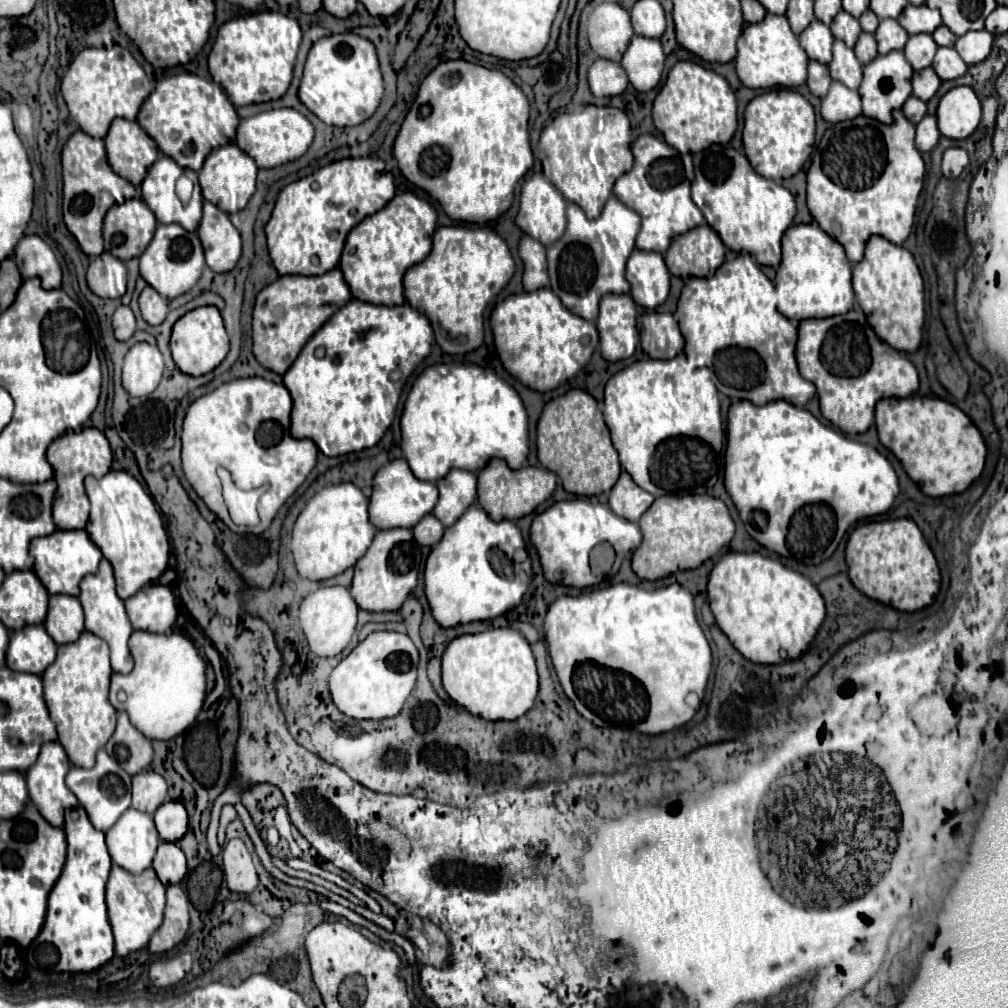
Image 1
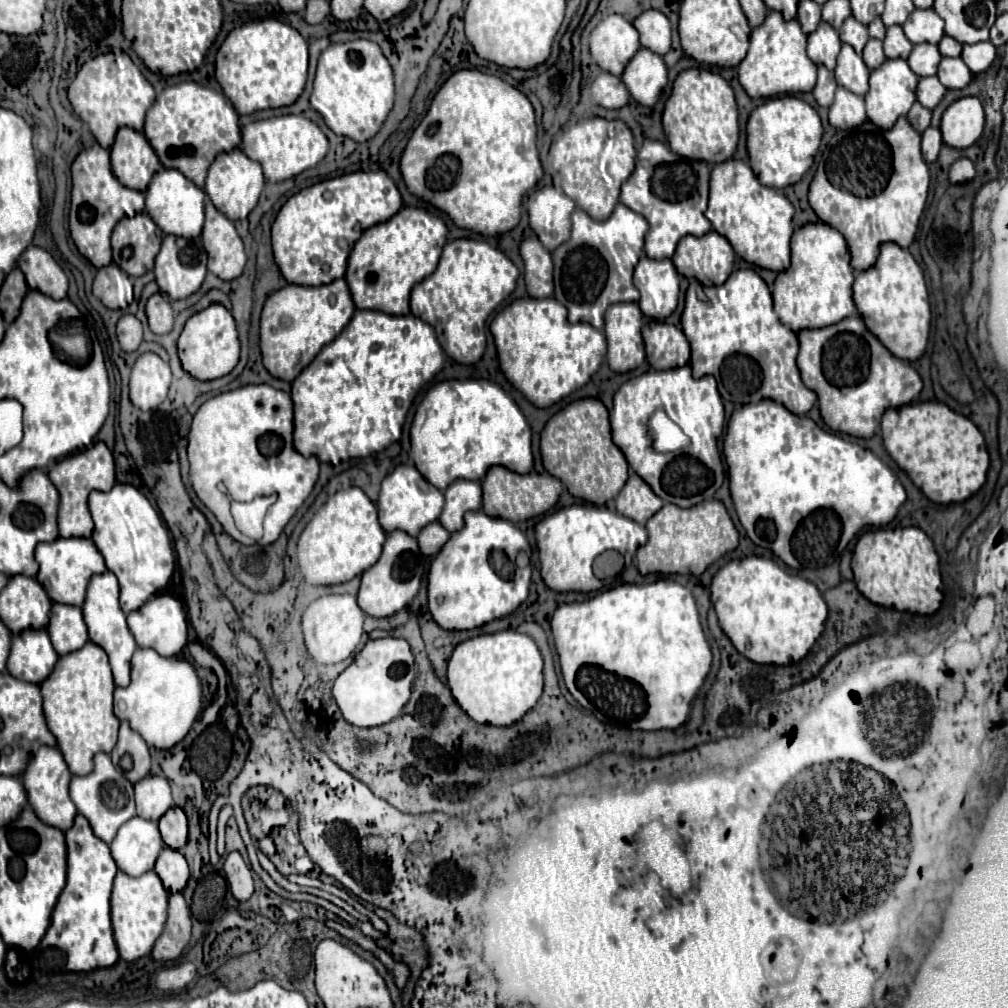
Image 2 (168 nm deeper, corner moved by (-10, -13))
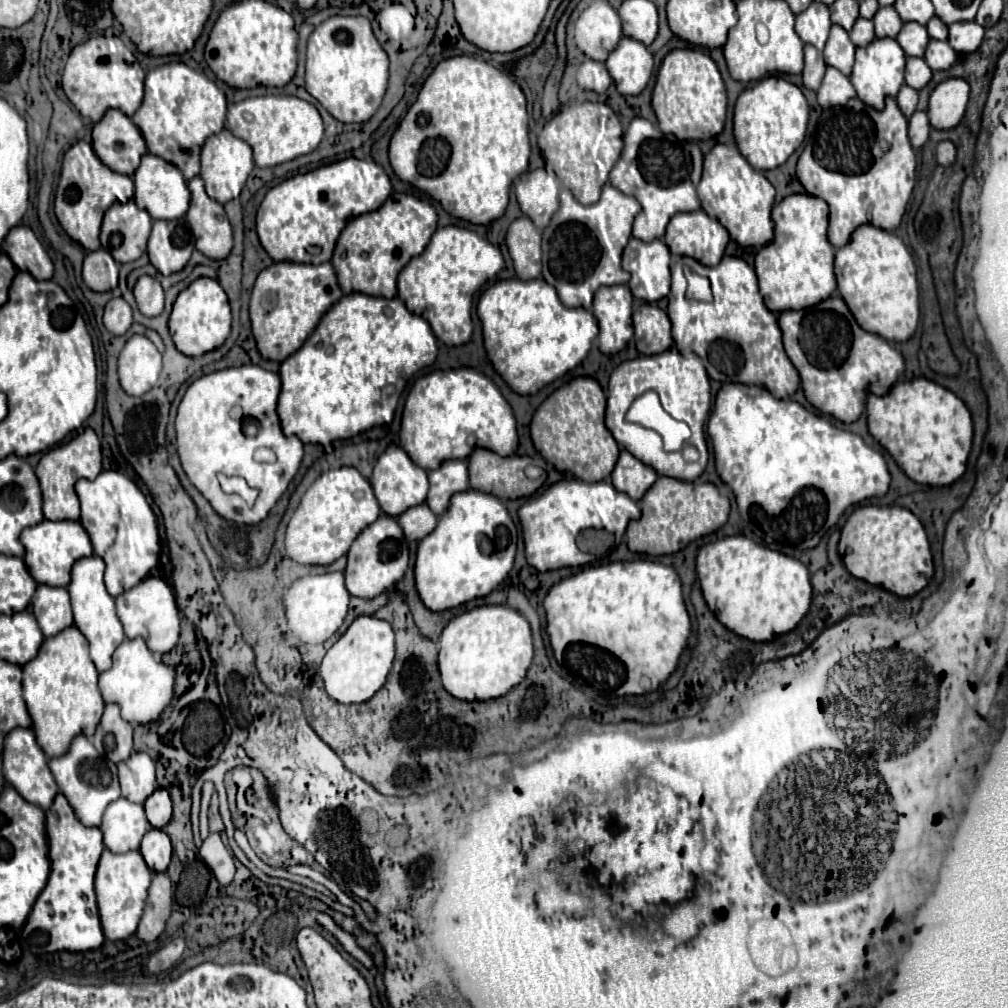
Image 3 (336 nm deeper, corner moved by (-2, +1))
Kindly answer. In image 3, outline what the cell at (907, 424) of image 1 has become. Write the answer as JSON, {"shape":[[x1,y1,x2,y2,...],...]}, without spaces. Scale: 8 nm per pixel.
{"shape":[[928,378,900,380,888,394,866,394,868,430,890,452,904,474,928,486,948,486,966,470,972,444,972,418,964,402]]}

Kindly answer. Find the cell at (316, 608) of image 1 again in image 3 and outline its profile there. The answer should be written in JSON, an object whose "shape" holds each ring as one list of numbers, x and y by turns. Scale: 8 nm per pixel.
{"shape":[[342,572,302,576,302,578,294,580,284,594,284,608,286,608,288,626,294,632,294,636,306,644,324,642,342,626,346,612,348,612,348,602,350,602,350,594,344,586]]}

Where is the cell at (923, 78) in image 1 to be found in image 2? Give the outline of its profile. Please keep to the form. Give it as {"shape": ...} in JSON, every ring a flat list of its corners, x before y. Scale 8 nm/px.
{"shape":[[928,76,928,78,920,78,918,82,918,102,924,106,924,108,936,108,940,104,940,100,944,98,946,94,946,88,944,84,938,80,938,76]]}

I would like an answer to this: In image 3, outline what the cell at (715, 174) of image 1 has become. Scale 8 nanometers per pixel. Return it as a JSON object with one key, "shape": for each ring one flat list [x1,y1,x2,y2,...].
{"shape":[[716,144,704,156,704,172,696,192,702,210,710,214,710,218,716,218,740,246,766,246,772,242,774,222,770,218,770,208,776,194,774,186,762,172,754,170,746,158,742,158,736,146]]}

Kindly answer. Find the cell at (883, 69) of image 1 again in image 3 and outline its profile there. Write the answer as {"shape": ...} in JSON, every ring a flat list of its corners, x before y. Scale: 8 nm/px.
{"shape":[[874,38,874,42,870,42,868,46,856,48,856,64,850,74,850,82,856,88,856,94,862,102,874,106,876,110,882,110,884,98,896,96,900,86,904,84,904,66,906,54,894,38]]}

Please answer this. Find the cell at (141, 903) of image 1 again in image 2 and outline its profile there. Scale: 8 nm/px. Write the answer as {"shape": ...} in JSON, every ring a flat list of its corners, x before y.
{"shape":[[118,872,112,888,112,930,114,940,120,952,120,958,126,962,140,960,152,952,154,942,160,938,166,918,168,918,168,892,162,888,162,880,158,880,156,872,146,872,140,878]]}

